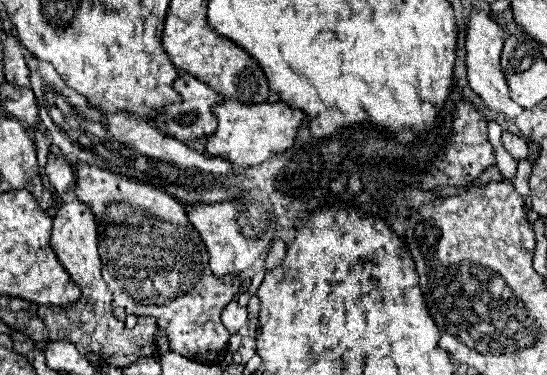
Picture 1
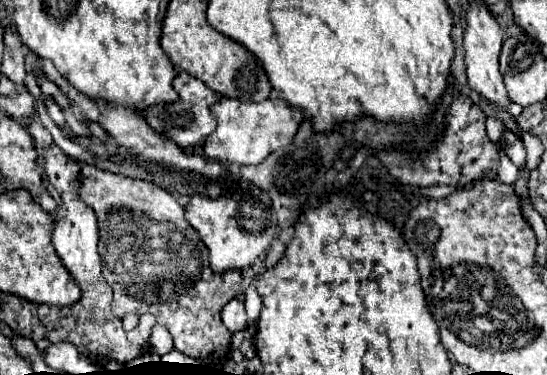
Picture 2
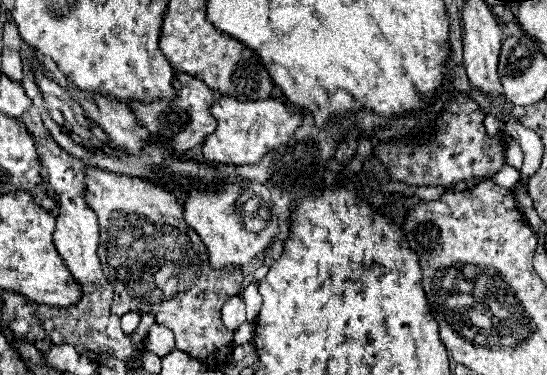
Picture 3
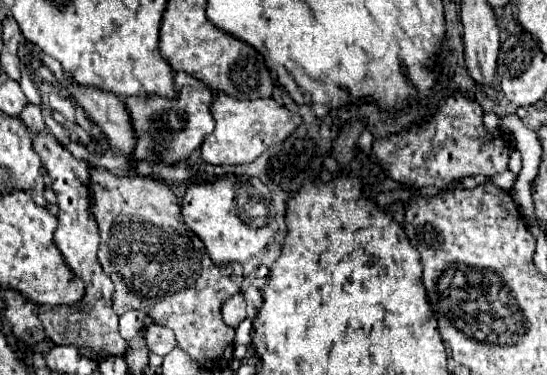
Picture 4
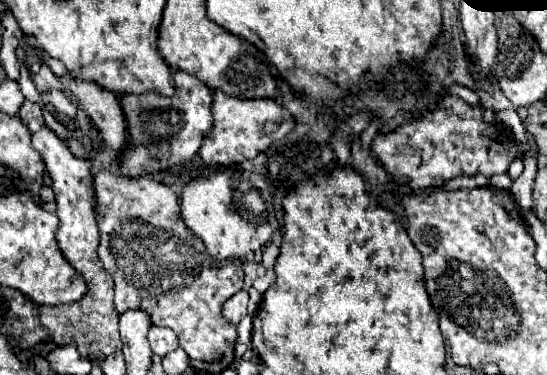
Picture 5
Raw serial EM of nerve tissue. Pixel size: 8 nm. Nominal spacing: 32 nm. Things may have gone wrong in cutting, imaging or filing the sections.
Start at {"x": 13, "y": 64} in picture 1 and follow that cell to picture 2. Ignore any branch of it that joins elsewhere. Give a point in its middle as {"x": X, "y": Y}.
{"x": 14, "y": 63}

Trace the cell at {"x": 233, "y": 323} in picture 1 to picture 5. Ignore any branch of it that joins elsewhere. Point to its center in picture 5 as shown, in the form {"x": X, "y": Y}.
{"x": 235, "y": 310}

